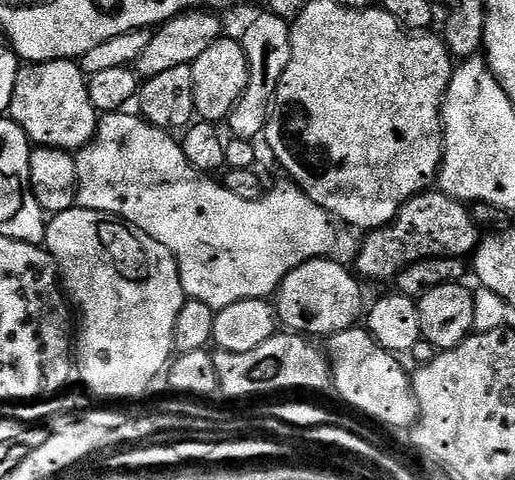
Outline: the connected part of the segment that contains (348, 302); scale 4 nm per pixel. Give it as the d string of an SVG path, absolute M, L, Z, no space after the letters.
M330 256L310 258L304 264L300 264L300 268L288 272L288 276L282 281L281 286L278 287L276 291L278 320L287 331L303 336L315 336L314 334L329 336L349 330L357 323L354 322L357 318L359 321L360 315L364 310L364 302L362 306L363 283L349 269L346 271L340 263L333 262L332 259L333 257Z

